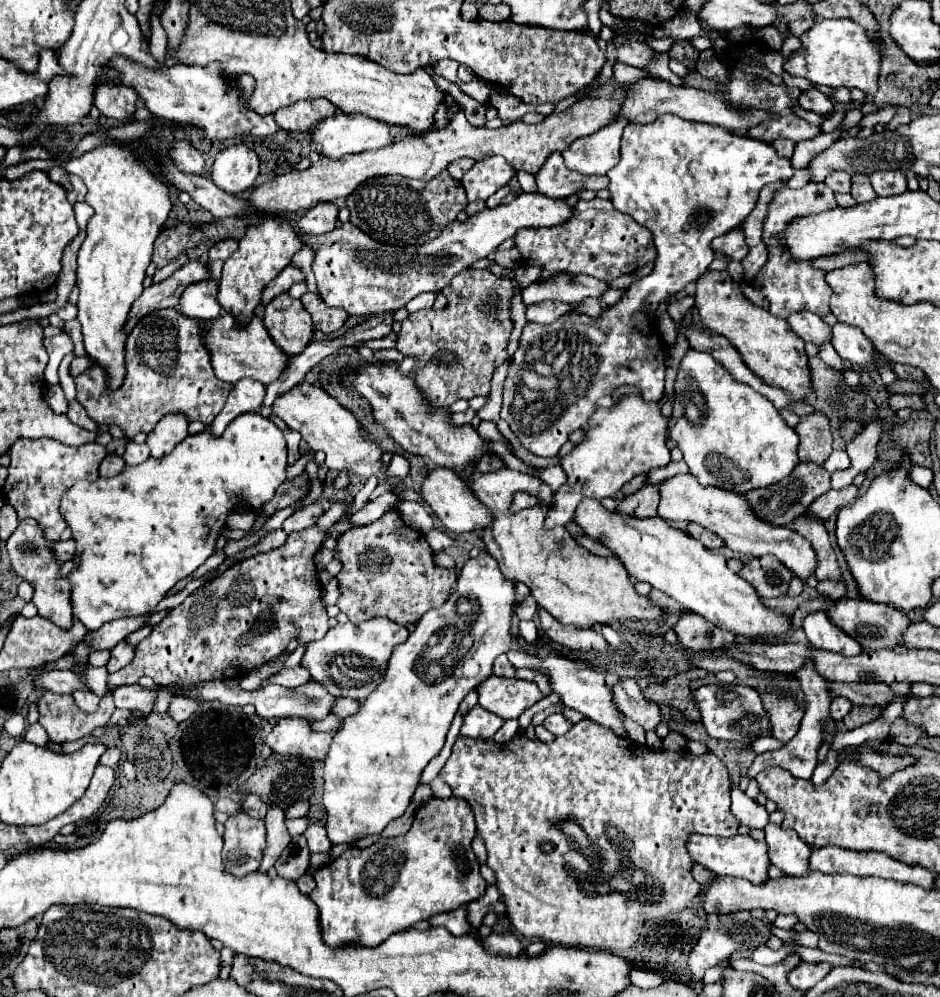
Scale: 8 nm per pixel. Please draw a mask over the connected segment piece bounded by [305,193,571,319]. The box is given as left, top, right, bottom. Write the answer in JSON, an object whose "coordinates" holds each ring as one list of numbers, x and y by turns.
{"coordinates":[[521,193,507,205,499,205,495,209,483,209,477,215,471,215,467,221,453,221,447,223,439,237,435,237,429,243,415,245,415,247,391,247,385,251,385,245,371,239,361,229,353,227,353,223,343,223,341,227,333,229,331,233,319,237,319,239,305,239,315,249,315,263,313,273,317,279,317,293,329,307,341,307,347,311,347,315,353,317,371,317,385,311,395,311,405,307,407,301,411,301,415,295,425,291,441,291,459,271,471,267,477,259,487,257,501,245,505,239,513,237,523,227,549,227,559,225,571,217,571,207,561,199,549,199,541,193]]}

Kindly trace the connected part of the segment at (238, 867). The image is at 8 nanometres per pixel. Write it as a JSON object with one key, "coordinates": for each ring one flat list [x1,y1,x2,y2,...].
{"coordinates":[[243,811,229,817,225,823,223,855,229,855,225,871,235,877,245,877,259,869,265,849,265,823,247,817]]}

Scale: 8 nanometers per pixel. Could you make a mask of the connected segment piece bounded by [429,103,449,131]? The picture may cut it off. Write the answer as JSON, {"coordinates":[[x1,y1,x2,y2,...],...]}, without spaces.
{"coordinates":[[441,103,437,113,435,113,435,123,433,123,433,127,429,131,441,131,441,129,447,127,447,123,449,123,449,119,447,119,447,103]]}

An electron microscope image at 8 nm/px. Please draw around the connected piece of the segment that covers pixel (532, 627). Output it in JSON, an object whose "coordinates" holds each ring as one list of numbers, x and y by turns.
{"coordinates":[[519,621,519,631,523,633,523,639,527,643,537,643,539,641,539,629,533,621]]}

